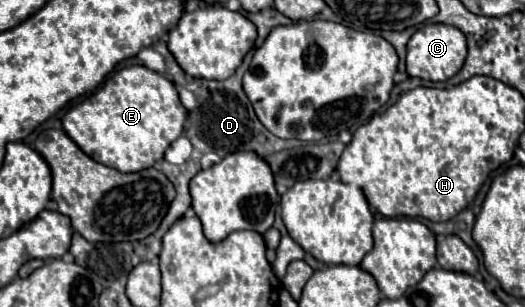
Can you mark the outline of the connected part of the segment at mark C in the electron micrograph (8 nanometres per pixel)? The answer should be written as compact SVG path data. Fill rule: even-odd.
M443 23L423 25L417 33L413 33L413 37L407 43L407 73L425 81L447 81L459 71L459 67L463 67L465 57L467 39L461 29Z

